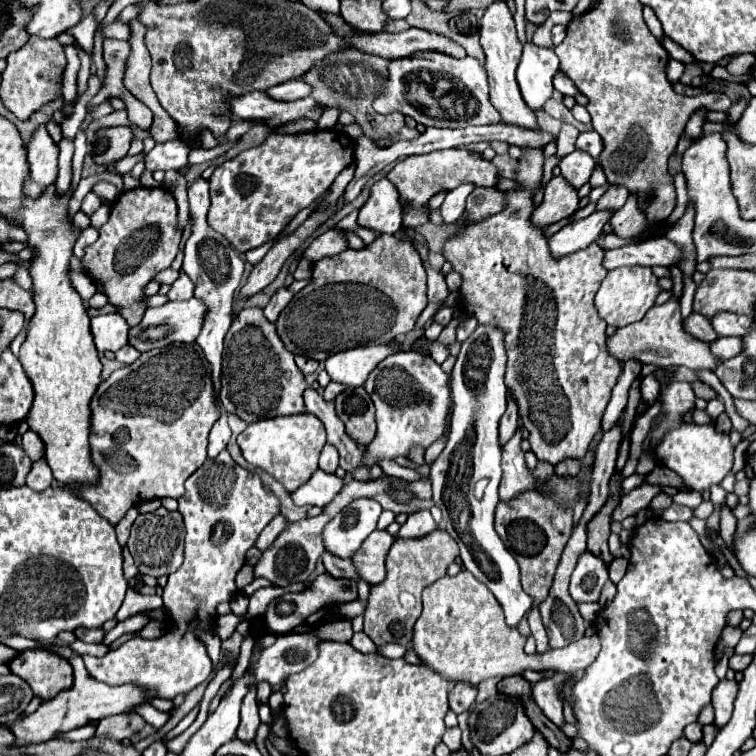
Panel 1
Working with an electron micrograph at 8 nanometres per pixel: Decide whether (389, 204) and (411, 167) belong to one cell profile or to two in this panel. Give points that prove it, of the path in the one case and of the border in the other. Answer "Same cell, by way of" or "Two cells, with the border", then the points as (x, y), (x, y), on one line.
Two cells, with the border (386, 178), (389, 179), (389, 181), (393, 183), (393, 185), (395, 186), (395, 189), (397, 189), (400, 204), (402, 204), (402, 228)

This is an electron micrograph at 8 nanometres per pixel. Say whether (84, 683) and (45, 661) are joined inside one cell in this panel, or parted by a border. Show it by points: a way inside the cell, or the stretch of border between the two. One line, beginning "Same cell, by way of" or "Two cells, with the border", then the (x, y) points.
Two cells, with the border (44, 701), (52, 699), (73, 684), (73, 670), (70, 661), (67, 661), (58, 653), (47, 651), (45, 647)

